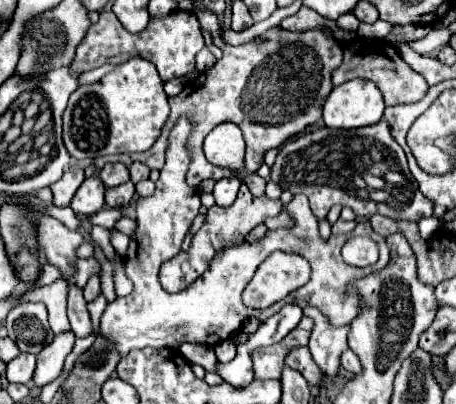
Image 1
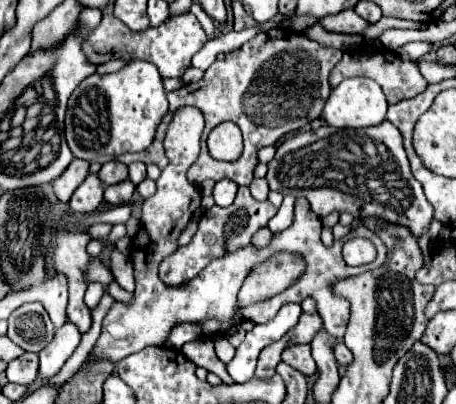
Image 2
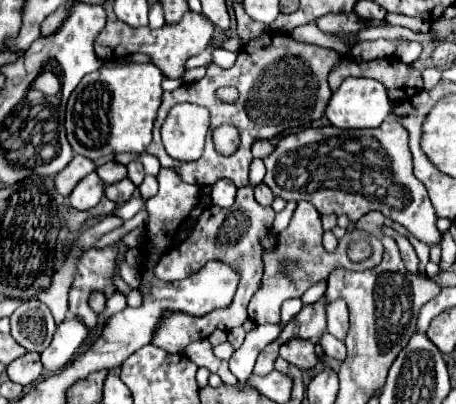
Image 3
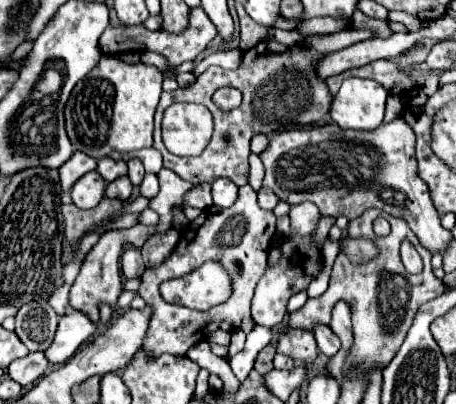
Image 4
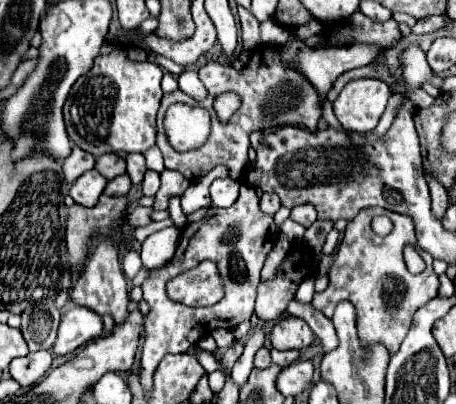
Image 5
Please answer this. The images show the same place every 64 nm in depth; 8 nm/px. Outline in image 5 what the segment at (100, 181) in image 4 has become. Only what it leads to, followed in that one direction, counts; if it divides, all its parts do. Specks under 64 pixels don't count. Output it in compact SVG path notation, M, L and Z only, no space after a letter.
M98 170L82 174L70 188L70 196L80 206L94 206L106 188L106 178Z

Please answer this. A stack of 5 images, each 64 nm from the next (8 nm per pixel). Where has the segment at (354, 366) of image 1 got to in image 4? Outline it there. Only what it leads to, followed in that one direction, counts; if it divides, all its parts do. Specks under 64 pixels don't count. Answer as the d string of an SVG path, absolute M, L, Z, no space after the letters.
M316 326L314 336L316 336L318 348L320 348L322 354L334 356L340 350L340 340L334 336L334 332L328 326Z

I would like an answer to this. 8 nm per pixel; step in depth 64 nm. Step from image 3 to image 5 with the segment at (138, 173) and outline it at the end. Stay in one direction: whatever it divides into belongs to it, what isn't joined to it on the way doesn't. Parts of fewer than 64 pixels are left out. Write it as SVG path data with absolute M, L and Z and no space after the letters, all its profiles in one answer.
M128 154L126 164L128 164L128 176L130 176L132 184L140 184L144 178L144 172L146 172L144 156L142 154Z

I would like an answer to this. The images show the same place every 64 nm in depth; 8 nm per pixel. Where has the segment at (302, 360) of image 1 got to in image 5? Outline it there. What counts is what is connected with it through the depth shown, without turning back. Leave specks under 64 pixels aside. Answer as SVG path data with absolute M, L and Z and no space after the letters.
M288 316L276 322L270 340L276 350L304 350L314 344L314 334L304 320Z

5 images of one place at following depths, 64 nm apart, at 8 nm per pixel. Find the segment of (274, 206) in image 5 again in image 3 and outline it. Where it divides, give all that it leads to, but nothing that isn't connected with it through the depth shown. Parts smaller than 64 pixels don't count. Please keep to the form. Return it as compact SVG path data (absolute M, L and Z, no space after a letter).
M260 182L258 186L254 186L254 198L256 198L262 206L270 206L274 194L272 194L272 190L270 190L264 182Z

